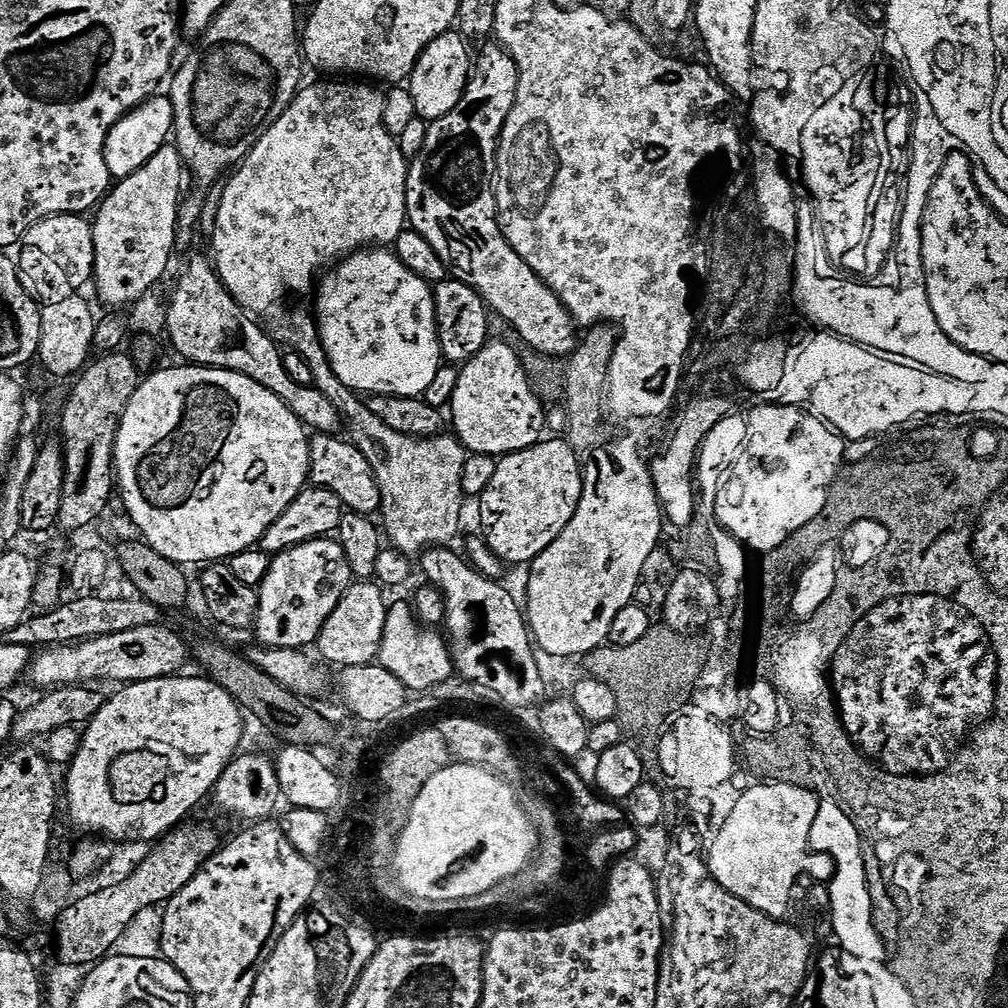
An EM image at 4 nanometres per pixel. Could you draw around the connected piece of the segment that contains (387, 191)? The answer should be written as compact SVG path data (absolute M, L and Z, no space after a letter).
M348 83L352 84L312 84L309 88L308 85L301 87L296 97L292 99L292 105L286 110L286 114L282 114L282 118L278 118L278 122L274 122L274 126L266 130L266 134L262 134L260 141L248 152L248 157L240 161L223 185L224 193L218 206L216 226L210 232L212 248L216 251L215 270L225 290L249 313L268 312L279 300L284 300L287 296L304 296L308 291L309 295L321 273L339 264L343 257L373 246L395 245L401 232L405 231L408 219L406 182L409 161L402 154L397 137L390 135L384 125L384 96L376 93L371 88L373 87L371 83Z

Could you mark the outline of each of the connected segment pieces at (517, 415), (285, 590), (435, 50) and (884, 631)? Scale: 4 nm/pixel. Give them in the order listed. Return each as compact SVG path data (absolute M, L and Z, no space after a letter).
M489 342L459 371L460 377L450 403L450 411L452 410L450 428L469 453L499 458L509 456L512 452L521 452L540 443L546 432L546 408L534 394L528 376L524 373L521 353L516 353L508 344Z
M339 539L311 540L285 552L275 553L272 556L270 570L258 589L258 607L254 625L254 633L256 632L257 638L260 639L257 641L269 648L295 648L297 650L307 649L307 644L315 645L331 612L338 606L353 583L354 577L346 562L346 554L342 550Z
M459 31L443 32L418 58L412 75L406 81L409 94L414 98L414 106L419 119L425 122L441 120L464 97L468 78L474 63L473 57L468 57L469 41L460 35Z
M895 595L893 599L887 599L870 610L861 613L855 625L851 627L846 638L845 649L840 663L840 677L834 686L835 699L838 701L839 713L843 719L844 729L848 739L856 746L861 756L875 764L877 768L884 770L889 767L888 760L901 764L901 769L912 774L926 774L932 770L944 768L944 764L958 764L964 750L970 750L974 744L974 736L982 730L997 728L996 711L1000 701L999 666L1000 654L998 647L999 637L994 634L992 624L972 624L976 618L975 612L968 609L967 605L959 603L958 599L949 595Z

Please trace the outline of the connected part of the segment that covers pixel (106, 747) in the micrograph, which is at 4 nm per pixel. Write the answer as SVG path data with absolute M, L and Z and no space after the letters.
M177 674L137 684L125 684L116 690L112 697L109 695L105 699L104 705L100 707L96 717L83 729L78 754L66 768L66 772L68 772L68 816L72 819L74 827L81 828L84 832L101 832L99 834L101 837L112 842L129 840L132 844L149 843L148 845L151 845L167 836L181 822L187 821L188 812L194 811L203 802L204 795L207 792L209 795L215 789L218 778L226 770L228 763L241 751L240 739L244 736L245 717L242 715L240 705L236 703L234 697L226 694L226 690L222 690L222 686L218 686L213 680L200 674L188 675Z

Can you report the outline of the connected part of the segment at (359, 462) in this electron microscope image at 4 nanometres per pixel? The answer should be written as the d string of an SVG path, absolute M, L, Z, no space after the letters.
M316 434L311 437L308 445L308 474L311 483L315 487L338 494L340 503L347 511L375 517L380 510L382 494L370 462L366 462L366 458L356 449L355 444L347 439L344 441L337 438L334 434Z

